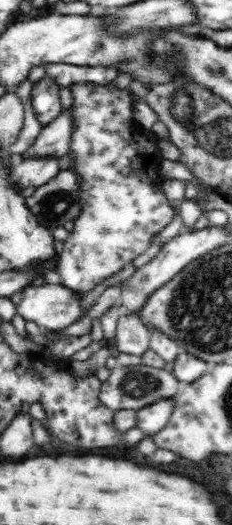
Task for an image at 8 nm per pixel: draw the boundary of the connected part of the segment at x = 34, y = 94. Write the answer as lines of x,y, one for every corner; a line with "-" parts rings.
44,75
31,89
32,108
40,125
49,125
63,110
60,88
50,76

